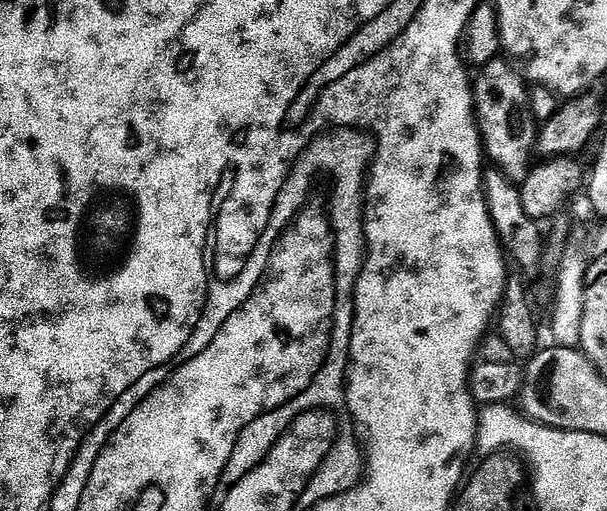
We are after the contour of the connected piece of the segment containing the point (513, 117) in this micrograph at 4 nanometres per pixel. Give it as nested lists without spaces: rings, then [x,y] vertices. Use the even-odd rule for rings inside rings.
[[[493,59],[479,66],[471,82],[472,111],[476,119],[476,130],[480,133],[483,152],[491,163],[513,183],[523,183],[533,168],[534,146],[537,126],[530,116],[530,93],[524,90],[526,81],[507,60]],[[533,125],[533,126],[532,126]]]

